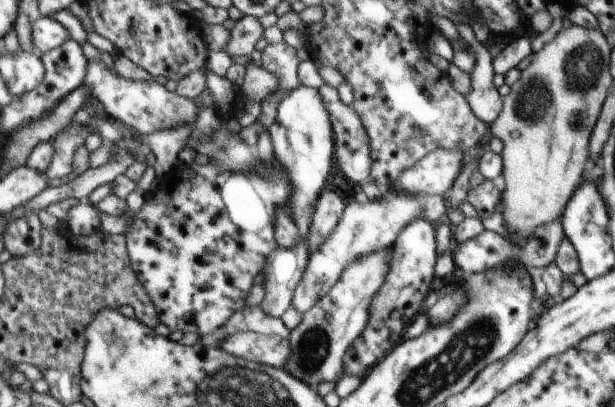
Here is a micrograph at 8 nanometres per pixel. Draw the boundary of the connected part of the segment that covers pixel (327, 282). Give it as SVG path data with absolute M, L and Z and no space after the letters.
M387 189L381 198L368 202L351 202L344 208L343 216L335 230L327 236L329 240L321 246L321 250L313 252L310 263L303 276L302 283L296 290L294 308L306 313L313 310L325 296L331 294L334 284L342 278L342 272L350 264L357 263L363 256L373 255L391 247L399 236L399 232L413 222L415 218L424 218L431 223L437 223L443 216L443 198L441 196L409 196L403 192Z

